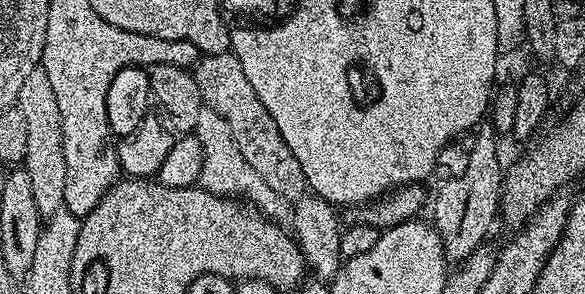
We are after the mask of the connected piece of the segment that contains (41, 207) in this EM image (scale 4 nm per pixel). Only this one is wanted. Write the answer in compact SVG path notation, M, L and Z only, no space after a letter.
M38 66L22 81L22 90L16 98L16 106L22 109L26 120L26 157L22 170L30 173L34 192L34 202L38 213L47 217L61 210L66 193L66 157L64 156L64 134L62 133L62 113L58 113L58 97L50 86L43 66Z

